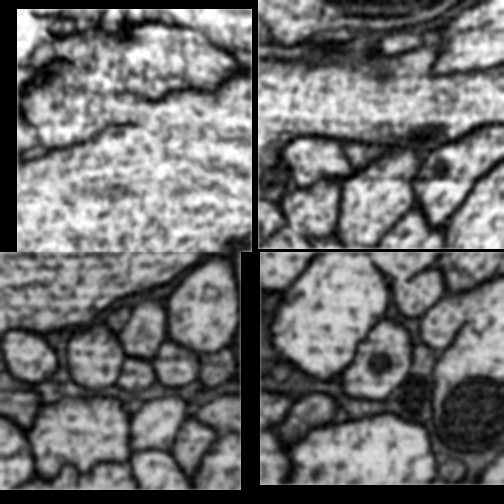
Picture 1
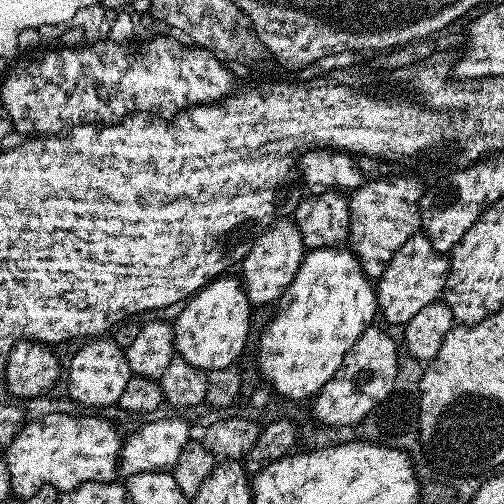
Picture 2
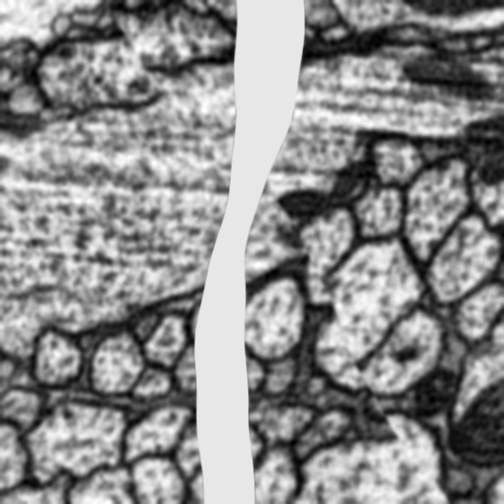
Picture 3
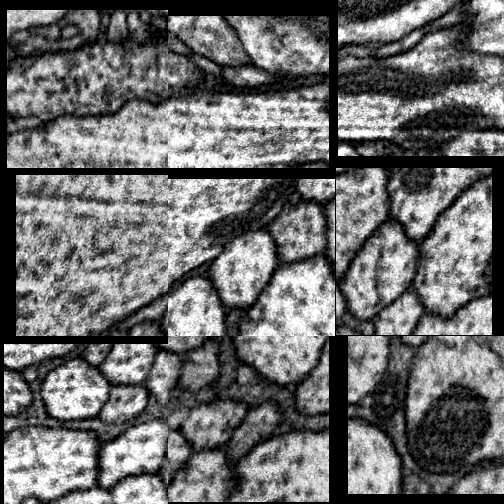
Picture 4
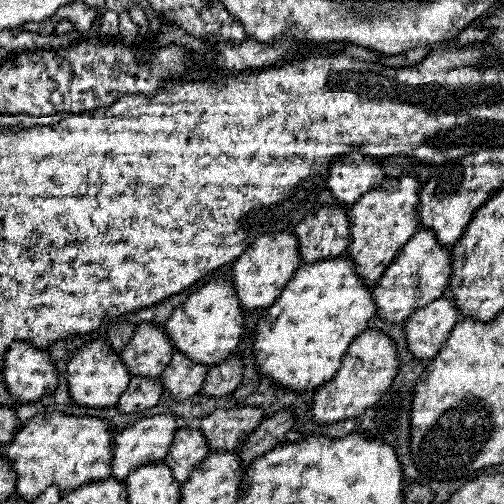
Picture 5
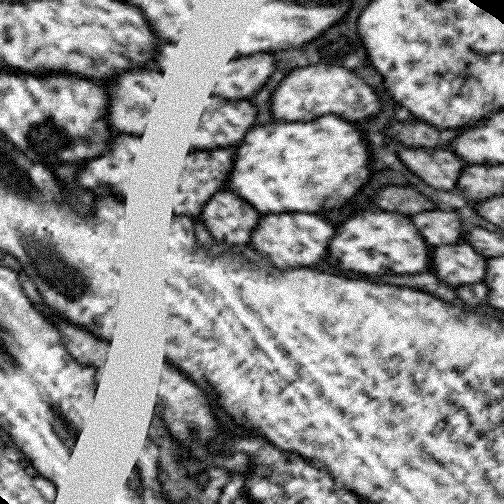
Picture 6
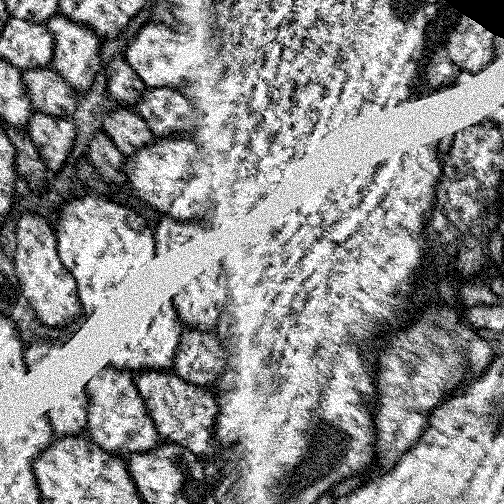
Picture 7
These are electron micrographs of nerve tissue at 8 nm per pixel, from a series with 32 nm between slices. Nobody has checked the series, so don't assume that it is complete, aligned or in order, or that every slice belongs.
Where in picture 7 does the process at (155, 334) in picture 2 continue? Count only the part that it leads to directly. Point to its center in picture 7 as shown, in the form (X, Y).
(164, 112)

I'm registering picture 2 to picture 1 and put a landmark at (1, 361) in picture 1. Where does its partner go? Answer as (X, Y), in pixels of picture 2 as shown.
(5, 372)

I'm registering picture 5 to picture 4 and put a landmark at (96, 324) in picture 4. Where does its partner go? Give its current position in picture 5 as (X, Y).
(110, 307)

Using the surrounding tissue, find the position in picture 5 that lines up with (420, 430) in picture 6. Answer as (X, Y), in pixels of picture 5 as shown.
(78, 205)

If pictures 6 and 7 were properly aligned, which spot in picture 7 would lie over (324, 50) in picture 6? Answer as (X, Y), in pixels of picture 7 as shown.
(11, 305)

